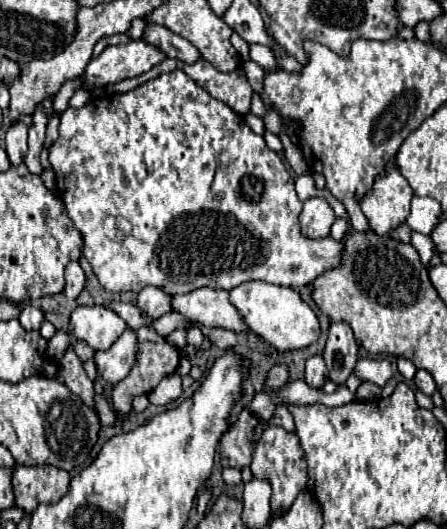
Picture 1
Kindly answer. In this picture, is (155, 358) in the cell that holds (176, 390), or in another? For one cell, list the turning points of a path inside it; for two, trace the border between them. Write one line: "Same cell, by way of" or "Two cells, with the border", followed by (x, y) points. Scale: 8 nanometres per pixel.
Two cells, with the border (148, 394), (151, 393), (153, 389), (157, 388), (157, 385), (161, 382), (161, 379), (164, 379), (167, 375), (172, 375), (177, 370)

